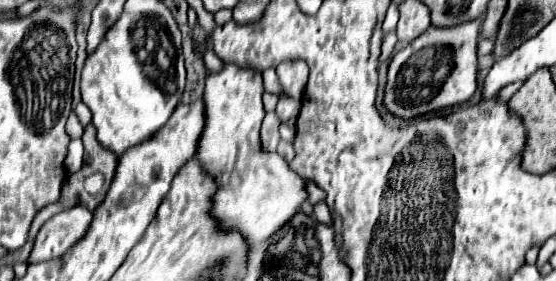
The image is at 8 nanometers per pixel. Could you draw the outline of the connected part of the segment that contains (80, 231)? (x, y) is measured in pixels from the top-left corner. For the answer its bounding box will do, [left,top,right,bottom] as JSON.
[28,207,92,263]

